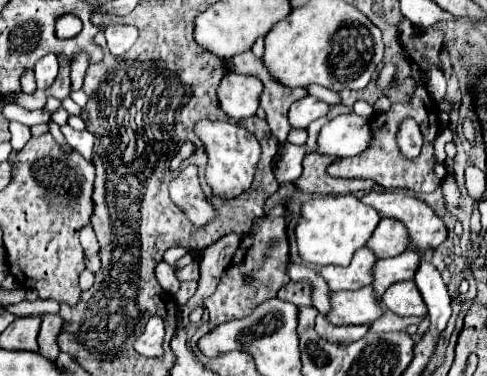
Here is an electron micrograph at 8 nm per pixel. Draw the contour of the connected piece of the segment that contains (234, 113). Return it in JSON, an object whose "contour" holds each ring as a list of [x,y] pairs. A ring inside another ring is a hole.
{"contour":[[[229,73],[217,85],[217,103],[235,121],[255,115],[259,107],[259,95],[261,81],[257,81],[257,77]]]}

